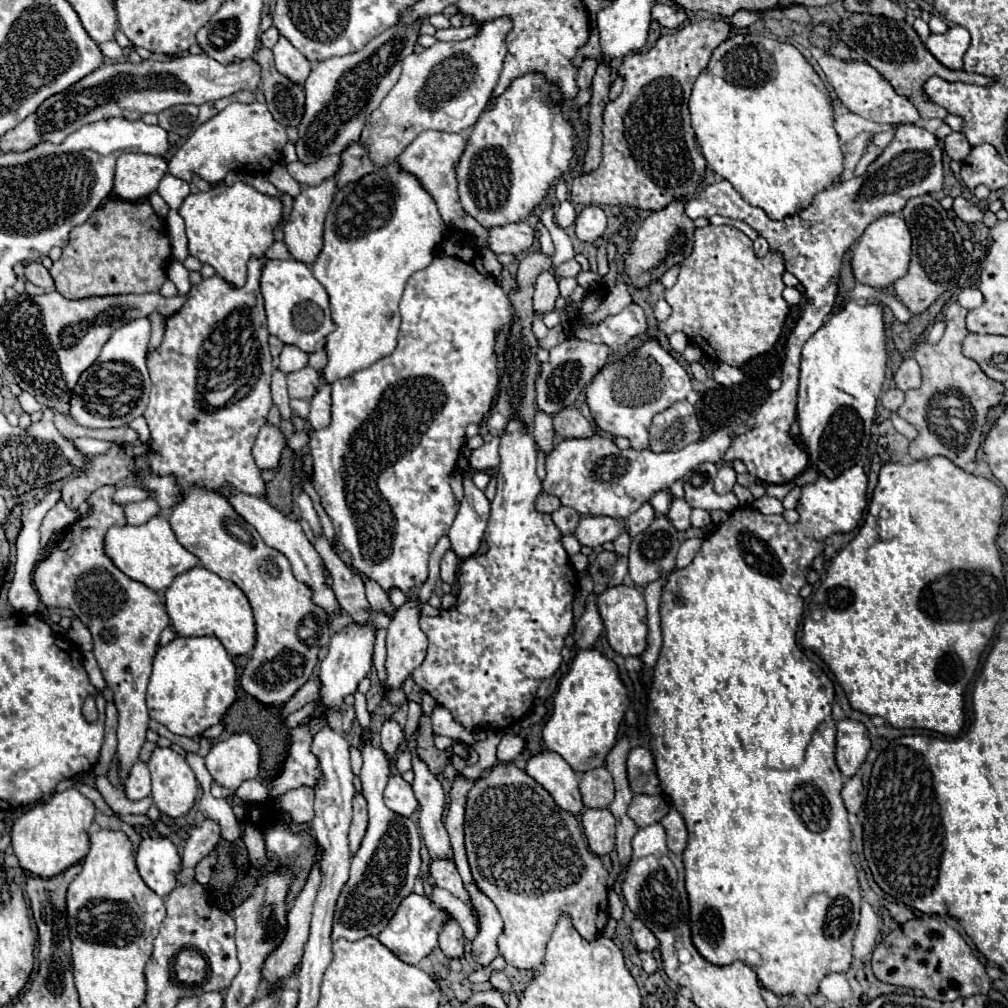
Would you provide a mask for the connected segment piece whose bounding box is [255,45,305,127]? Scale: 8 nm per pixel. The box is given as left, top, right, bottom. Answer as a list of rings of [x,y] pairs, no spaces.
[[[259,45],[255,61],[261,67],[261,85],[263,85],[271,115],[275,115],[275,119],[281,125],[297,127],[303,117],[303,107],[305,107],[303,89],[299,85],[293,87],[293,83],[287,77],[277,73],[273,65],[271,49],[265,49],[263,45]]]

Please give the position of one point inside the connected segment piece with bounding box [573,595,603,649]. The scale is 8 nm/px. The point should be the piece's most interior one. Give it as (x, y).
(589, 627)

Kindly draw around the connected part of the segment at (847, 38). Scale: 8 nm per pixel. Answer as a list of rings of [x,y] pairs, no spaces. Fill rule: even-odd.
[[[853,13],[847,19],[841,19],[839,23],[839,39],[853,51],[853,55],[857,59],[863,59],[865,63],[869,63],[873,69],[877,69],[893,87],[895,91],[899,91],[899,95],[907,95],[907,99],[911,99],[911,103],[915,103],[919,115],[923,119],[933,119],[939,117],[943,119],[947,115],[947,111],[935,103],[931,103],[923,91],[921,85],[925,83],[927,77],[931,75],[939,75],[945,81],[963,81],[963,83],[975,83],[975,85],[991,85],[989,77],[977,75],[977,73],[967,73],[967,71],[951,71],[947,67],[943,67],[927,49],[925,45],[919,41],[919,35],[915,33],[915,29],[905,23],[905,21],[891,21],[887,17],[881,15],[859,15]]]

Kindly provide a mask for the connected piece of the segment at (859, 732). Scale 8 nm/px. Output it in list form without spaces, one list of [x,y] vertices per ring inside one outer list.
[[[851,719],[837,721],[835,761],[837,761],[839,771],[845,777],[851,777],[857,773],[869,749],[871,749],[871,741],[867,737],[867,729],[863,723],[851,721]]]

